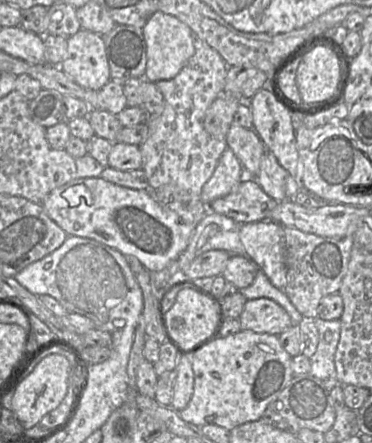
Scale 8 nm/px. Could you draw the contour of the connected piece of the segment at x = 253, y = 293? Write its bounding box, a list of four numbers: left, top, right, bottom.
[239,270,305,324]

